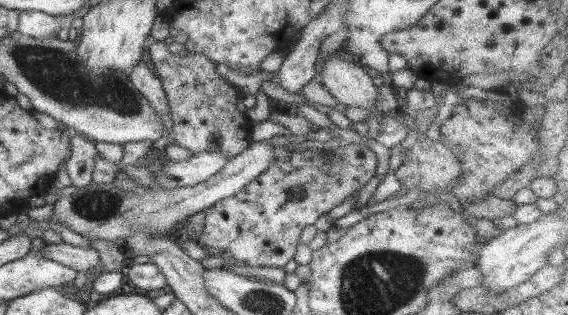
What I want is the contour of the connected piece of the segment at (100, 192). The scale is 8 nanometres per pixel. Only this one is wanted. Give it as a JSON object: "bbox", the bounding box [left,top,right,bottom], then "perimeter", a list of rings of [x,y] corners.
{"bbox":[46,141,276,245],"perimeter":[[[266,141],[253,142],[249,144],[241,154],[230,157],[227,164],[204,182],[189,187],[174,187],[160,190],[140,190],[137,192],[125,192],[118,190],[113,184],[88,183],[83,187],[76,187],[70,196],[62,195],[54,202],[52,215],[46,222],[60,223],[70,230],[85,236],[110,240],[116,245],[123,243],[123,238],[132,231],[146,231],[151,235],[164,235],[176,223],[186,220],[196,212],[206,208],[212,208],[213,204],[228,199],[236,194],[237,190],[243,188],[253,178],[266,170],[276,160],[272,151],[274,144]]]}

